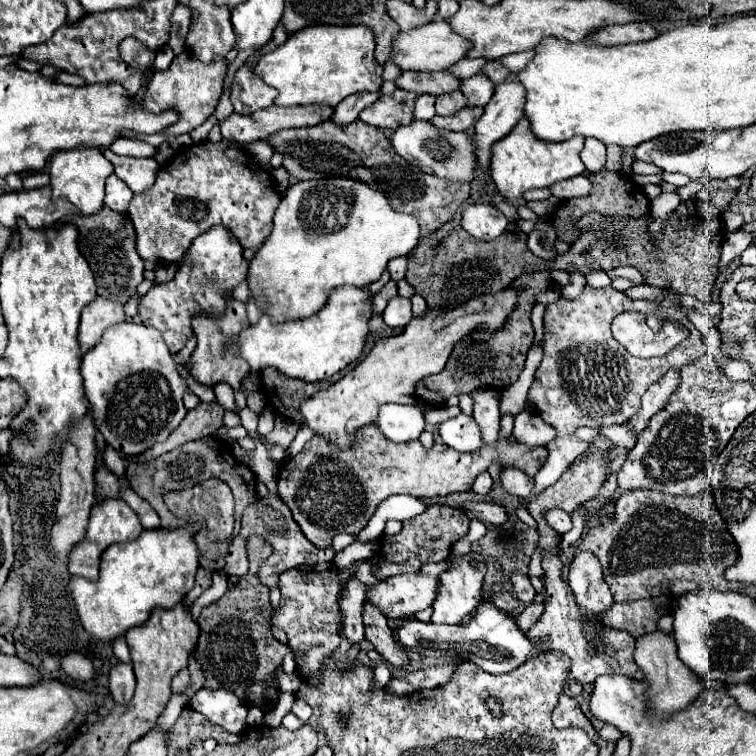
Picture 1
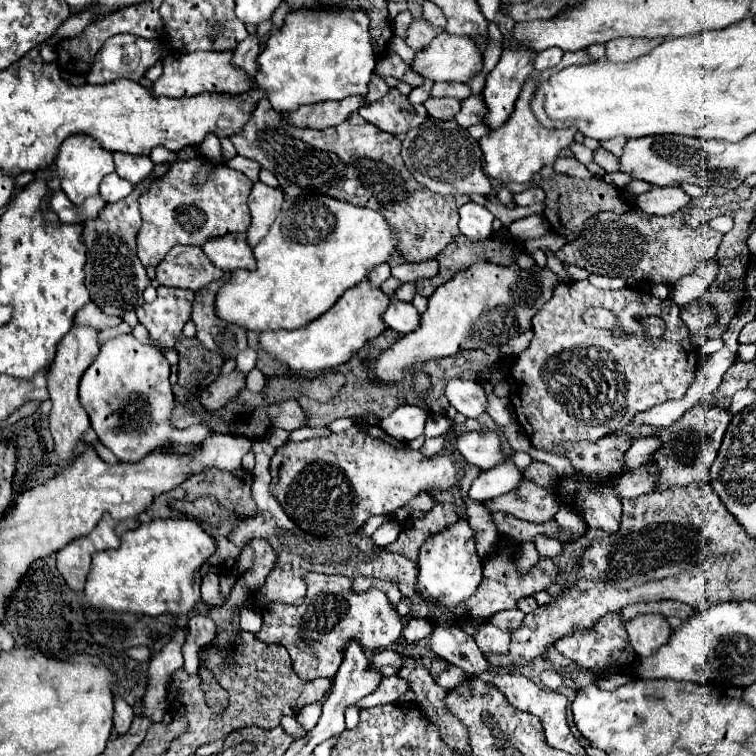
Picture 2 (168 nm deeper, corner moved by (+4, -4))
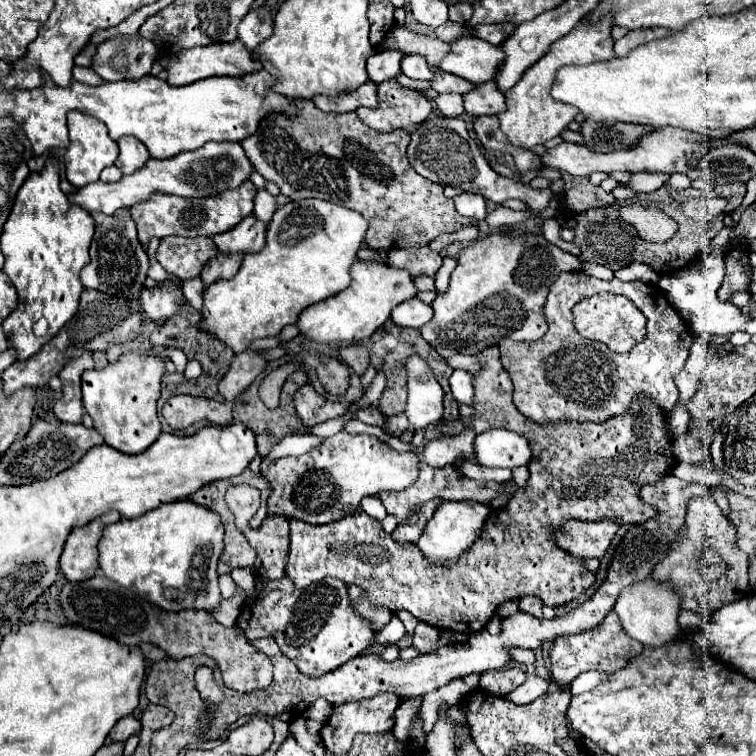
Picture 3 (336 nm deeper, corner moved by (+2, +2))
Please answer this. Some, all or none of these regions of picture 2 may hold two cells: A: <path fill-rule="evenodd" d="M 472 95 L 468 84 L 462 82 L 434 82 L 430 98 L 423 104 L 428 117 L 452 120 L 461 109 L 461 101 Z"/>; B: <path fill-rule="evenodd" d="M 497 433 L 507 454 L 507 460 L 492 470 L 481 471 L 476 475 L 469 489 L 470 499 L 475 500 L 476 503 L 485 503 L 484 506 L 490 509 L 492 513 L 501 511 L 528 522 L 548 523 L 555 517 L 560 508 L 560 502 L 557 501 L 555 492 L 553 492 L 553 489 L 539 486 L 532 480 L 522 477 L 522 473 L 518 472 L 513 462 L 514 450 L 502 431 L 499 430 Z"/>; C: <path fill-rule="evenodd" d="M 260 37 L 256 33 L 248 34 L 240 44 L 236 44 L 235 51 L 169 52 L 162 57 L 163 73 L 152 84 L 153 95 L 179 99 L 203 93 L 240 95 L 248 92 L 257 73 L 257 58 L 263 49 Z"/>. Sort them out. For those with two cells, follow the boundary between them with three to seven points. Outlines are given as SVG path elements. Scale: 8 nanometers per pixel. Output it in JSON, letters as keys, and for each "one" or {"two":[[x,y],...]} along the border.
{"A":{"two":[[430,97],[452,96],[460,101]]},"B":{"two":[[521,476],[517,487],[484,502]]},"C":{"two":[[233,51],[231,62],[252,78]]}}

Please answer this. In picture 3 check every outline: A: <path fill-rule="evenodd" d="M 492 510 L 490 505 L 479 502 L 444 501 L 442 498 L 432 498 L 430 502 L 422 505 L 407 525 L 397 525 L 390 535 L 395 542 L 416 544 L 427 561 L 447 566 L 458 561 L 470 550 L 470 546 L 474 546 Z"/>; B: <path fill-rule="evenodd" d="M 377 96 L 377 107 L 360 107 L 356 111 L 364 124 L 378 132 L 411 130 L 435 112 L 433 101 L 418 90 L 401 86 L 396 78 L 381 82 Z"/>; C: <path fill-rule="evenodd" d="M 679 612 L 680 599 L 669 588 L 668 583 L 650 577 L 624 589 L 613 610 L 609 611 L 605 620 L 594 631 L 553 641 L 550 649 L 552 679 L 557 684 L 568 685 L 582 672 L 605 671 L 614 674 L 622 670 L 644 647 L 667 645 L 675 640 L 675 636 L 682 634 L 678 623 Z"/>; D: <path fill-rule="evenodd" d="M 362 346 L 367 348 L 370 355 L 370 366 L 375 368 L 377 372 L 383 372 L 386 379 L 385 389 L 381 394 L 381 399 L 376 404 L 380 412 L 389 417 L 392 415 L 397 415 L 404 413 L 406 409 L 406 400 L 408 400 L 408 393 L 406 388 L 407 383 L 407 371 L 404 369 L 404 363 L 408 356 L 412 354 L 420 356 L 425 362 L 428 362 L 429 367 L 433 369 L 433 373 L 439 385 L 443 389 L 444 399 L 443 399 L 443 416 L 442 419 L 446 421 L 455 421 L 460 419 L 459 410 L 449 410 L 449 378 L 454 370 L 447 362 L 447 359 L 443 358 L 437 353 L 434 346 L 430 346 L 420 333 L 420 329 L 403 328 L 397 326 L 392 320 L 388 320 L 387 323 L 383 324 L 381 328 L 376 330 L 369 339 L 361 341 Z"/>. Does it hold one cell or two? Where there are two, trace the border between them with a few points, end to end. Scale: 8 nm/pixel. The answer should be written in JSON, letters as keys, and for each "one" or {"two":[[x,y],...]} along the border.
{"A":{"two":[[443,500],[426,522],[416,543]]},"B":"one","C":{"two":[[613,609],[627,635],[644,646]]},"D":"one"}

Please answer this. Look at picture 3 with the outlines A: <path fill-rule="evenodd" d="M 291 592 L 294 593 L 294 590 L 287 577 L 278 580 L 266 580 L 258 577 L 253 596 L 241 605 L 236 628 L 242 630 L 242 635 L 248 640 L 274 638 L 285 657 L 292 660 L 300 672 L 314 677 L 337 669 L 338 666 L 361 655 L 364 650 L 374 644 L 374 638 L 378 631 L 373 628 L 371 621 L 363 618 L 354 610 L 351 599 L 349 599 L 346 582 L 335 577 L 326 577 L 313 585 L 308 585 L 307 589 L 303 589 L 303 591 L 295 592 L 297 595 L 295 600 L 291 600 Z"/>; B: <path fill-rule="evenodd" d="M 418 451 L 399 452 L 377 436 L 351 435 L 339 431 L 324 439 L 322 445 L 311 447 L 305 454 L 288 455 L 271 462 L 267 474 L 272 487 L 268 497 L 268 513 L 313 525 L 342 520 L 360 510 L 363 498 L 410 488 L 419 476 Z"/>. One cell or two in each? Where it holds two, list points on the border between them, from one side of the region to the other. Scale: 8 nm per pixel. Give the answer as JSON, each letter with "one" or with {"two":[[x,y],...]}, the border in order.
{"A":"one","B":"one"}

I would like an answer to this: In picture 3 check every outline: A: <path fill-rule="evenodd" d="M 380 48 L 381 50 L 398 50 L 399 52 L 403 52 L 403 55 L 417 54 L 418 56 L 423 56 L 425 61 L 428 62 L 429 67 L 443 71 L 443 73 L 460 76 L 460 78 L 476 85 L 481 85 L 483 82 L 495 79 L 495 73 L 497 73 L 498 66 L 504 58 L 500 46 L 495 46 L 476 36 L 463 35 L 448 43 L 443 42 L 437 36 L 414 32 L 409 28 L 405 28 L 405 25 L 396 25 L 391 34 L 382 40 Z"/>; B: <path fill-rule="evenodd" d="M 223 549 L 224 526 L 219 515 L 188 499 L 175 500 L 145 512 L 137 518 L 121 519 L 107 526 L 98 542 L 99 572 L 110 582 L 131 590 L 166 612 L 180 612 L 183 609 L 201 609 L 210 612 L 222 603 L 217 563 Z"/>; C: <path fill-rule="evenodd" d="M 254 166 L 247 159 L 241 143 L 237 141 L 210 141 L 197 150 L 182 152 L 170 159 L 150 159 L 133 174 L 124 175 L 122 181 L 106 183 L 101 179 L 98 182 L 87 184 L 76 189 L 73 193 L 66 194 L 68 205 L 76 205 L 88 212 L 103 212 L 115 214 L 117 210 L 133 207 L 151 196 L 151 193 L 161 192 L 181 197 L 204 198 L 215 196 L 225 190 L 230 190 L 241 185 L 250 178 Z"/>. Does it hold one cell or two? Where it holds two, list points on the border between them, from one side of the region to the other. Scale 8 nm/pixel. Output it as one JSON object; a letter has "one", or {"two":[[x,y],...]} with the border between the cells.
{"A":{"two":[[449,43],[447,53],[435,67]]},"B":"one","C":"one"}

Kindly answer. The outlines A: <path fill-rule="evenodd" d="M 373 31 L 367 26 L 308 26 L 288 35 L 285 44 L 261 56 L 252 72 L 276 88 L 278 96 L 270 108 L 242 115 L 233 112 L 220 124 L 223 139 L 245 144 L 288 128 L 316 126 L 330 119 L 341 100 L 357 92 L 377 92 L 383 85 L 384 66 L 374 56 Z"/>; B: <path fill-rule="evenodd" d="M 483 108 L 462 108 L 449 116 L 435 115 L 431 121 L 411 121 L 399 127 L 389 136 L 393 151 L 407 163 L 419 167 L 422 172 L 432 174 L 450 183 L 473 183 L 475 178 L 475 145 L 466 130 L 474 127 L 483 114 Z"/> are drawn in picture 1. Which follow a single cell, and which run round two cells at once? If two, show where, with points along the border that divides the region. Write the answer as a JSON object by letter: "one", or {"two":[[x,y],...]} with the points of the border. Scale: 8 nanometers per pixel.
{"A":{"two":[[274,105],[325,105],[333,109]]},"B":{"two":[[429,122],[441,129],[465,131]]}}

